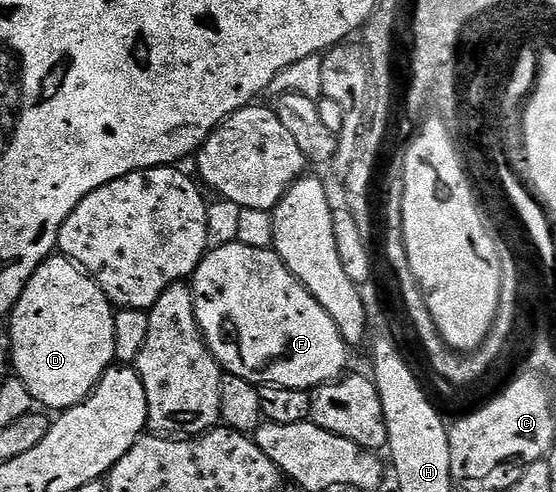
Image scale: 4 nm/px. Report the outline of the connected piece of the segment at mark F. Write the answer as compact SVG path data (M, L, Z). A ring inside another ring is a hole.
M236 240L229 245L210 248L192 275L191 288L195 303L195 319L199 323L201 334L211 351L211 355L221 365L225 373L239 375L239 379L247 379L258 387L278 385L279 387L295 387L296 389L312 391L318 385L326 385L328 381L336 381L346 372L345 364L349 361L350 346L343 339L339 327L335 327L335 321L331 319L331 315L327 315L327 311L323 307L319 307L319 303L313 298L311 291L307 291L307 287L303 287L303 283L299 279L295 279L295 275L285 266L283 259L273 249L247 247Z

